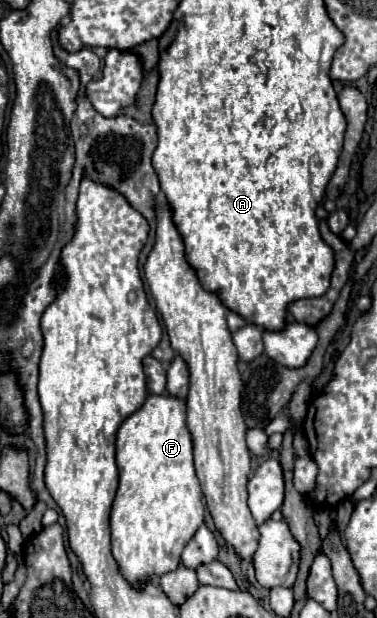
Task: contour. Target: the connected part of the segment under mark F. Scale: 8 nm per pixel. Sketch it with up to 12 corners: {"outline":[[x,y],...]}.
{"outline":[[148,394],[116,436],[112,554],[176,570],[204,522],[186,400]]}

